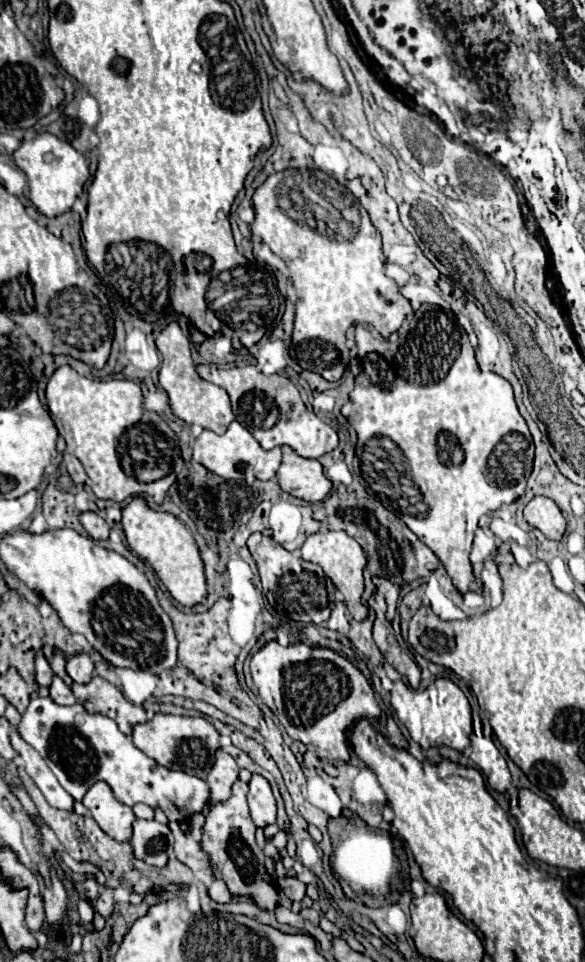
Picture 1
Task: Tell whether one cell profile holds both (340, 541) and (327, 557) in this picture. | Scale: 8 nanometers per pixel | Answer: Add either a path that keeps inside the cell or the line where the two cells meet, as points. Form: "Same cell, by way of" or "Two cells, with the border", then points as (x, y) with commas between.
Same cell, by way of (340, 555)

